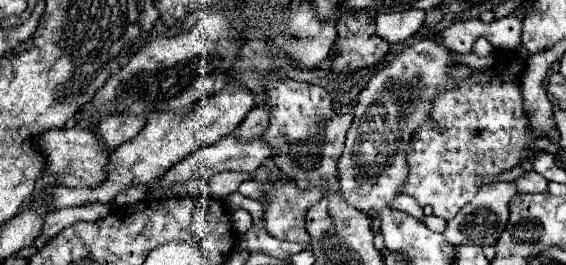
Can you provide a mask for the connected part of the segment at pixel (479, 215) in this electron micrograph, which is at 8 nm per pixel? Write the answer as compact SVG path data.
M489 183L479 189L475 195L475 201L465 205L447 225L445 235L447 241L453 245L463 245L463 243L475 243L475 245L495 245L501 233L505 231L505 225L509 221L509 203L519 195L519 189L515 183Z

